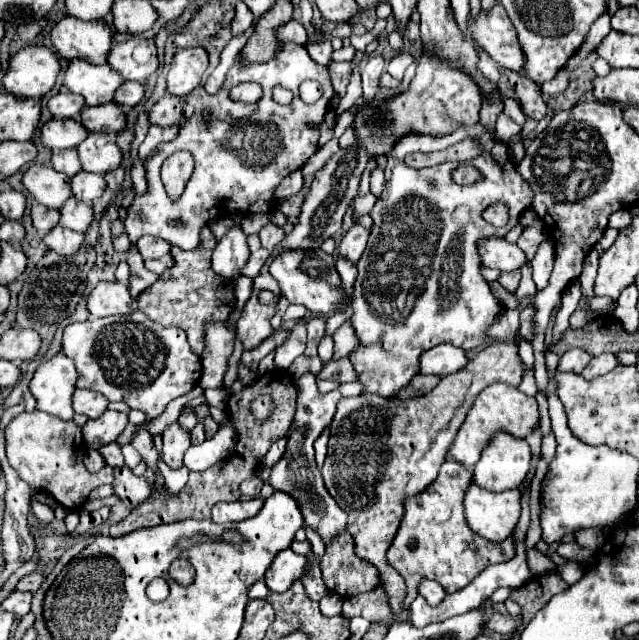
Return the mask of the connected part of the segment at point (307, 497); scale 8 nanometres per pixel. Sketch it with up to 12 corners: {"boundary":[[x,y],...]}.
{"boundary":[[298,380],[294,430],[268,484],[292,494],[306,526],[330,542],[346,512],[324,488],[314,442],[340,392]]}

